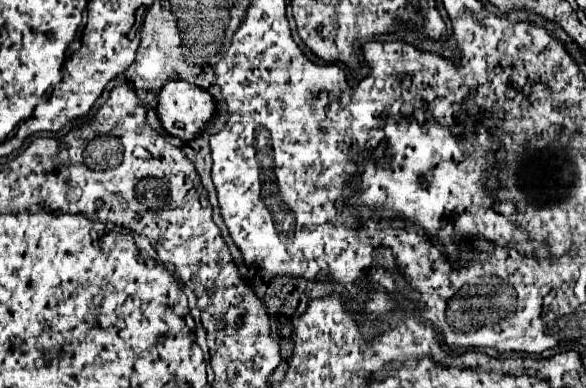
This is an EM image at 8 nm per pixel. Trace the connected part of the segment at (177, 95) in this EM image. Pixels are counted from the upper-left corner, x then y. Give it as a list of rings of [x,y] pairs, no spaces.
[[[169,81],[159,95],[159,105],[157,105],[157,115],[165,127],[167,133],[171,133],[173,137],[179,137],[183,141],[191,141],[195,139],[205,125],[209,125],[209,121],[213,119],[213,115],[217,113],[217,103],[213,99],[213,95],[193,83],[185,83],[185,81]]]

